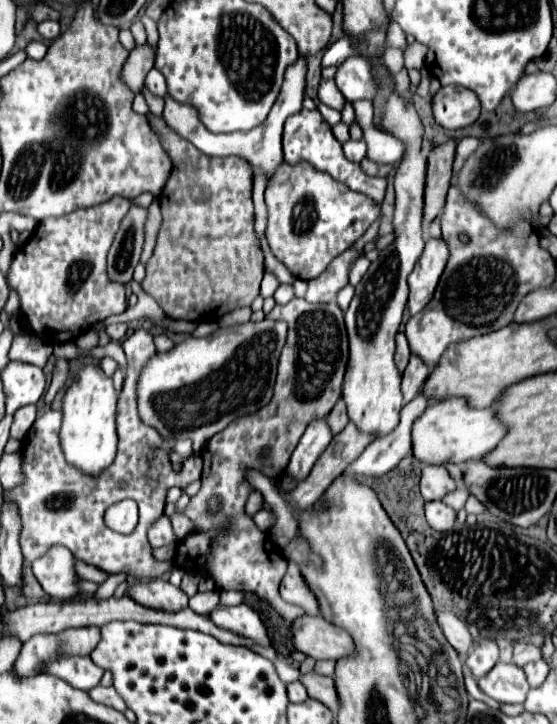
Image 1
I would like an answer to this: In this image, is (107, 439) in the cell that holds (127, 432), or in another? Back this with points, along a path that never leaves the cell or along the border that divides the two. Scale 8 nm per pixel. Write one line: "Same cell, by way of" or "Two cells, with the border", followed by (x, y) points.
Two cells, with the border (92, 476), (102, 474), (104, 469), (107, 469), (116, 458), (119, 439), (115, 418), (119, 395)

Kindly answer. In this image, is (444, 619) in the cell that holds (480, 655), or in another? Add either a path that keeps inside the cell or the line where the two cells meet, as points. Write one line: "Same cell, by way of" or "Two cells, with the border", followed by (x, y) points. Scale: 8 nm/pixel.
Two cells, with the border (464, 663), (467, 659), (467, 656), (469, 655), (469, 652), (471, 651), (471, 648), (473, 648), (473, 644), (475, 642)

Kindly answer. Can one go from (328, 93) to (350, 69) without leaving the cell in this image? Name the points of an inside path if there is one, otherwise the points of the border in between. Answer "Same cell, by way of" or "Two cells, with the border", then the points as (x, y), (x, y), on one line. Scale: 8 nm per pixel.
Two cells, with the border (333, 79), (335, 81), (335, 84), (338, 86), (338, 89), (342, 92), (342, 95), (344, 95), (344, 97), (347, 99), (347, 102)

